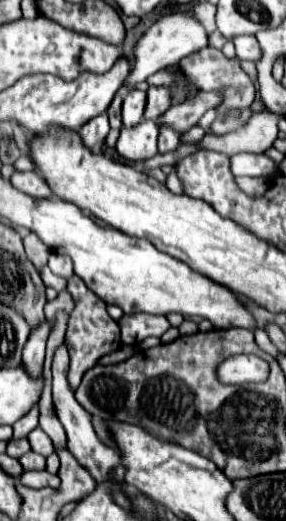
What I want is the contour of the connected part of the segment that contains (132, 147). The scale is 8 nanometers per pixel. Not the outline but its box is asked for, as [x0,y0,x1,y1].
[116,120,158,160]

